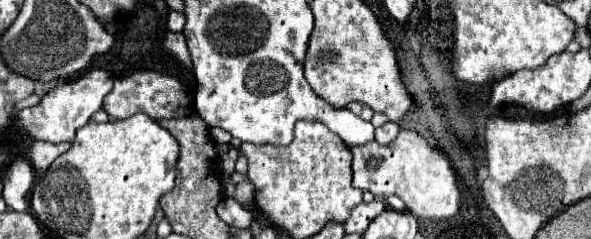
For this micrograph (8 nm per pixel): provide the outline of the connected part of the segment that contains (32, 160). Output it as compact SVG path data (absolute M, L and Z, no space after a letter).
M33 140L25 158L29 160L29 164L33 166L33 170L37 174L43 174L51 166L51 162L57 156L61 156L63 152L67 152L69 148L71 148L71 144L67 144L67 142L65 144L49 144L45 140Z

